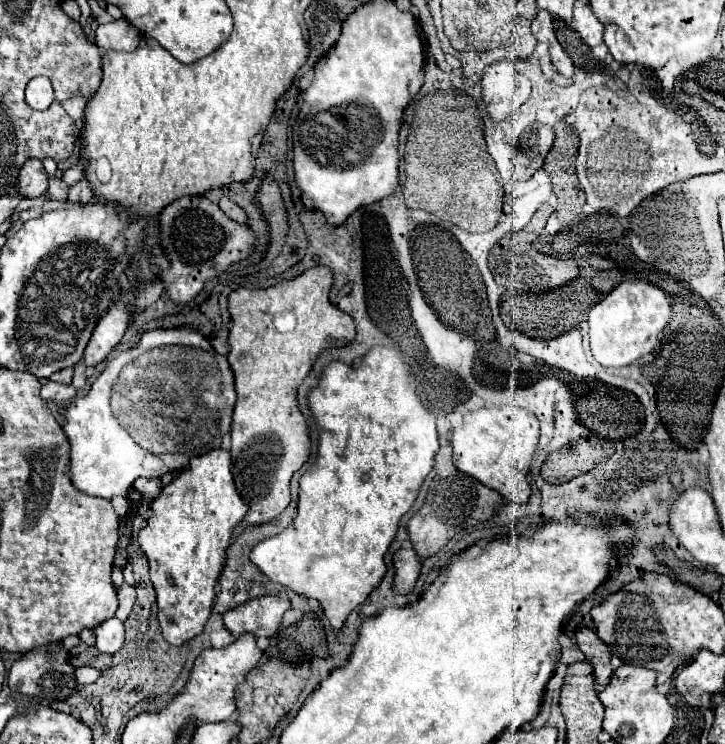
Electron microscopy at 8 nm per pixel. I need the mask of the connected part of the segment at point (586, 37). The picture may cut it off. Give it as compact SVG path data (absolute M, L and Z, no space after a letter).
M576 4L573 11L573 22L571 27L582 36L580 40L594 48L598 44L603 43L604 26L600 24L600 20L592 14L590 6L582 6L582 4Z

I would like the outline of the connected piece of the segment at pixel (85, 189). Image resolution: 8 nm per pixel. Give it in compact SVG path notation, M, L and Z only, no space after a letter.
M86 180L76 182L74 186L70 186L70 194L68 194L68 202L78 202L78 204L88 204L92 202L92 190L88 186Z

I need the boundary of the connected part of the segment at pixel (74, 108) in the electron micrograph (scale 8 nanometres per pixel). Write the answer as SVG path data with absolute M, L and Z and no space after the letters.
M72 98L72 100L64 102L64 108L68 110L68 114L70 114L72 120L80 120L82 118L84 106L86 106L86 98Z

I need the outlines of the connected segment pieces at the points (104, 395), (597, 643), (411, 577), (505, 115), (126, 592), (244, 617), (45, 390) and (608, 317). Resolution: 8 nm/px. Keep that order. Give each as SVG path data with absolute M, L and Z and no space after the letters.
M138 348L126 350L116 358L108 360L102 374L94 380L90 392L82 398L72 400L64 410L64 416L68 420L64 432L72 446L70 452L72 484L90 496L100 496L100 498L124 496L136 478L160 478L166 472L184 470L188 468L194 456L220 448L224 434L228 434L232 426L232 414L238 396L234 390L234 372L222 366L222 394L226 394L226 410L222 410L222 422L218 422L218 438L198 438L198 450L190 446L190 454L150 454L150 450L142 450L142 446L138 446L138 442L134 442L134 438L130 438L130 434L126 434L122 426L118 426L118 418L114 418L114 410L110 404L114 380L120 376L122 366L126 366L126 362L134 362L134 358L138 358Z
M578 628L576 630L576 642L588 662L594 668L594 678L600 688L604 688L610 682L612 676L612 666L610 666L610 650L608 646L596 636L594 630L590 628Z
M412 548L408 550L398 550L394 552L392 556L392 562L394 562L394 568L396 568L396 574L394 574L394 592L396 594L410 594L414 590L414 584L418 580L418 574L420 574L420 558L416 556L416 552Z
M500 60L486 66L480 86L482 104L488 116L494 122L504 122L528 100L532 84L526 76L518 74L510 64L504 64L504 60Z
M124 584L124 586L118 590L118 602L120 602L120 606L118 606L118 610L116 610L116 618L124 622L124 620L128 618L128 614L130 614L130 610L132 610L134 602L136 602L136 590L134 590L132 586Z
M260 596L242 606L236 606L224 614L226 630L238 638L246 632L260 636L274 636L282 624L284 612L290 608L286 596Z
M46 382L46 384L42 386L40 396L42 396L44 400L56 402L56 404L64 404L64 402L70 402L70 400L76 396L76 390L74 390L72 386L66 386L66 384Z
M622 282L588 312L590 354L602 366L628 366L658 346L658 336L666 328L670 314L672 308L660 288L650 282Z

